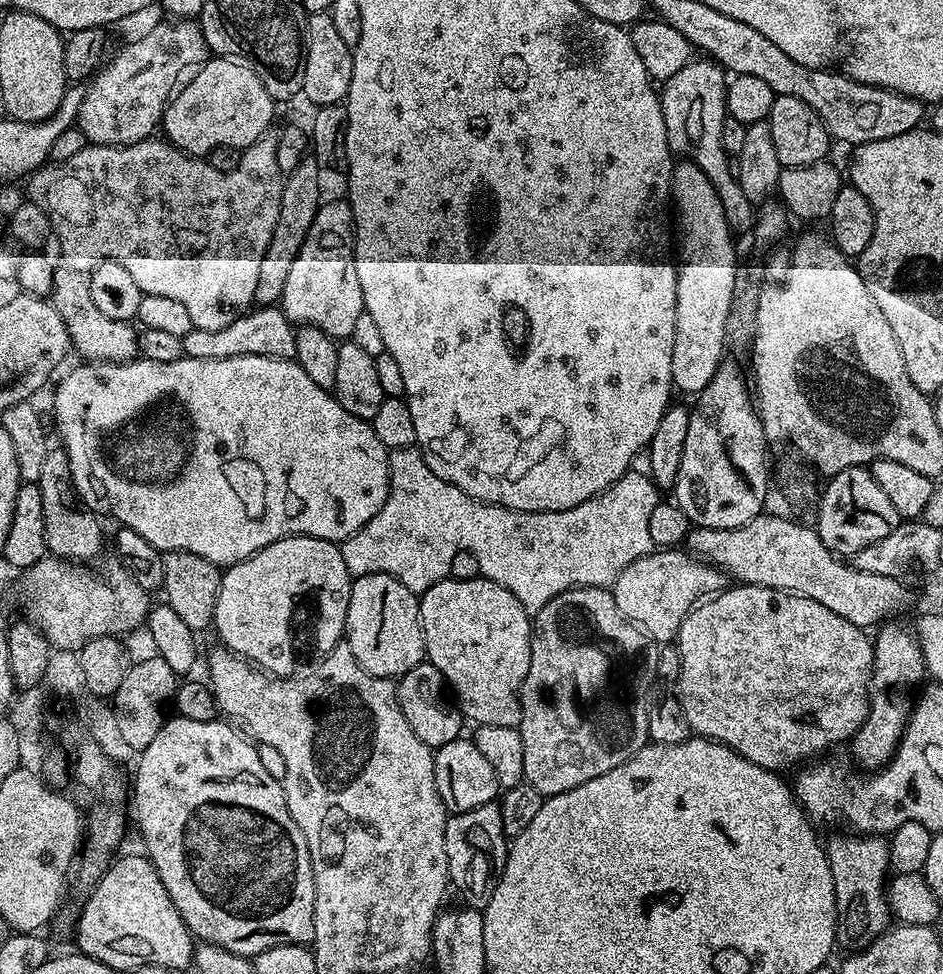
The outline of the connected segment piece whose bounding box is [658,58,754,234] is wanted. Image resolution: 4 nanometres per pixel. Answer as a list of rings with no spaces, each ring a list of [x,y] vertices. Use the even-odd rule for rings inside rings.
[[[694,58],[682,66],[674,78],[663,81],[658,95],[672,153],[687,158],[699,172],[710,178],[714,190],[718,190],[722,214],[733,233],[751,233],[754,228],[754,201],[742,194],[742,186],[736,181],[733,161],[722,146],[722,126],[728,110],[725,69],[711,58]]]

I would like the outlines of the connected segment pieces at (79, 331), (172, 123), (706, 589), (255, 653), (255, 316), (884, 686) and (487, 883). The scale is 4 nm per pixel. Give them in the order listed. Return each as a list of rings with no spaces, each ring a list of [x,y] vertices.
[[[67,266],[53,267],[52,273],[54,274],[54,282],[52,283],[50,299],[53,306],[58,310],[62,322],[66,322],[66,328],[74,345],[75,355],[77,352],[80,358],[99,358],[101,360],[121,361],[137,359],[137,329],[132,329],[133,325],[129,323],[129,321],[106,318],[106,314],[102,314],[102,310],[98,310],[98,305],[95,304],[94,297],[90,295],[90,282],[88,281],[88,276],[83,272],[79,272]]]
[[[209,58],[187,80],[188,85],[185,88],[183,85],[164,109],[162,121],[167,143],[180,151],[204,158],[215,148],[243,150],[271,129],[268,127],[278,104],[250,66],[241,64],[239,60]]]
[[[674,547],[653,550],[630,562],[630,566],[618,574],[610,591],[614,602],[618,602],[618,610],[622,610],[630,623],[643,628],[651,640],[672,642],[679,636],[688,613],[705,598],[723,592],[725,587],[726,577],[719,568],[704,563],[687,550]]]
[[[287,536],[250,558],[231,565],[220,577],[214,632],[220,635],[219,643],[236,655],[256,665],[276,678],[293,675],[296,652],[292,649],[292,615],[300,596],[316,595],[316,644],[321,653],[327,654],[344,640],[346,610],[350,606],[350,590],[354,577],[346,570],[346,558],[342,558],[340,544],[313,536]]]
[[[256,306],[239,316],[230,326],[222,326],[222,330],[202,330],[193,328],[190,334],[182,338],[182,352],[190,358],[203,360],[221,360],[222,358],[238,358],[239,356],[269,356],[279,360],[295,360],[296,358],[296,328],[292,321],[286,318],[284,309],[279,306]]]
[[[884,622],[879,625],[878,631],[880,633],[877,636],[874,636],[874,643],[872,646],[872,673],[870,674],[870,682],[868,683],[868,713],[866,714],[866,722],[862,722],[862,726],[855,734],[853,734],[850,741],[850,747],[852,747],[852,756],[857,760],[859,767],[864,770],[879,770],[884,767],[885,764],[891,760],[892,756],[896,753],[896,747],[900,744],[900,739],[902,734],[906,730],[908,725],[908,719],[912,717],[912,709],[914,707],[914,696],[911,696],[912,687],[919,682],[920,679],[925,679],[926,673],[924,671],[924,655],[920,649],[920,644],[916,640],[913,629],[908,628],[904,624],[888,624],[892,622]]]
[[[499,803],[483,804],[474,810],[449,815],[446,822],[446,862],[453,889],[465,896],[467,907],[484,909],[498,886],[508,857],[509,837],[504,835]]]

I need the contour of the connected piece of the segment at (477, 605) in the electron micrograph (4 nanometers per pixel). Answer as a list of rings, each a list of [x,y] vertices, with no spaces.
[[[483,578],[440,580],[419,601],[427,663],[442,674],[456,707],[476,726],[517,727],[520,687],[532,661],[532,620],[522,602]]]

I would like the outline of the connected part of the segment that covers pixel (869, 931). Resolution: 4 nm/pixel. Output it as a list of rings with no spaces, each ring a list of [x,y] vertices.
[[[847,834],[827,841],[836,899],[836,942],[849,953],[870,946],[890,927],[886,881],[890,876],[888,840],[876,834]]]

